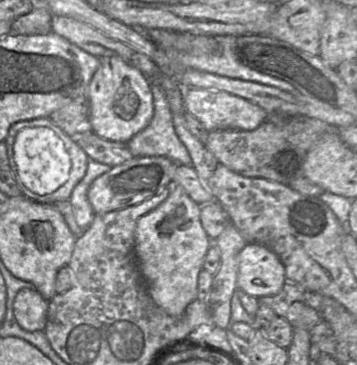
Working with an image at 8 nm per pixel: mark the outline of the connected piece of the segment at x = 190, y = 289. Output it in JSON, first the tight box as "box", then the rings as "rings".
{"box":[135,184,213,317],"rings":[[[170,184],[168,197],[155,209],[140,217],[135,230],[135,254],[138,268],[146,282],[148,293],[157,306],[167,314],[179,317],[197,299],[198,276],[203,269],[205,255],[213,243],[202,227],[200,205],[194,202],[182,186]]]}

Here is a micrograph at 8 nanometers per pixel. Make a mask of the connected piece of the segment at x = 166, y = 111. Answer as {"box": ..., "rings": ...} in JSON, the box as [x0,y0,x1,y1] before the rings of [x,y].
{"box":[127,82,192,166],"rings":[[[150,82],[153,117],[145,129],[132,137],[127,146],[134,157],[163,156],[176,164],[192,166],[186,147],[178,138],[168,100],[162,88]]]}

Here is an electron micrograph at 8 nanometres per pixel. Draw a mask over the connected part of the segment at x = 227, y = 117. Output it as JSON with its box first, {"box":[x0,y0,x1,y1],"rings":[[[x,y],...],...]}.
{"box":[184,88,267,131],"rings":[[[184,88],[185,111],[195,117],[207,131],[235,129],[251,131],[267,119],[267,112],[246,99],[233,94],[202,88]]]}

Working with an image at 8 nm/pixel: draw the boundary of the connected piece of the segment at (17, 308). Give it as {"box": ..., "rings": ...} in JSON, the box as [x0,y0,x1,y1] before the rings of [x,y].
{"box":[13,288,48,332],"rings":[[[23,288],[13,301],[13,315],[27,332],[43,331],[47,322],[48,301],[36,289]]]}

